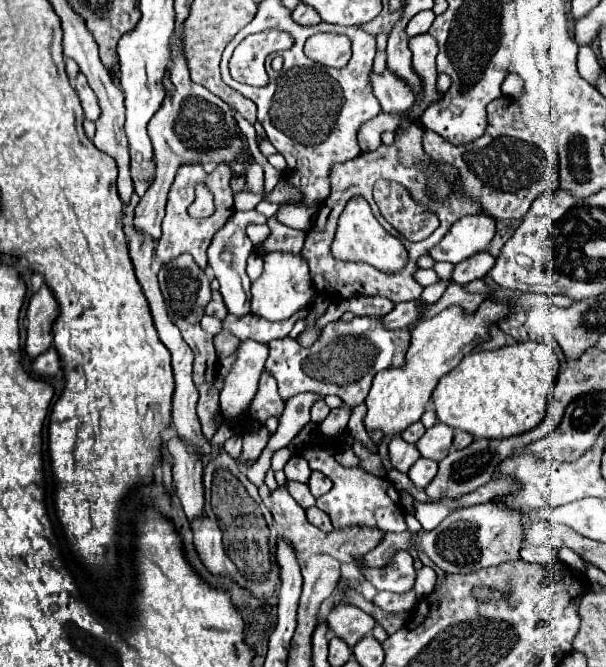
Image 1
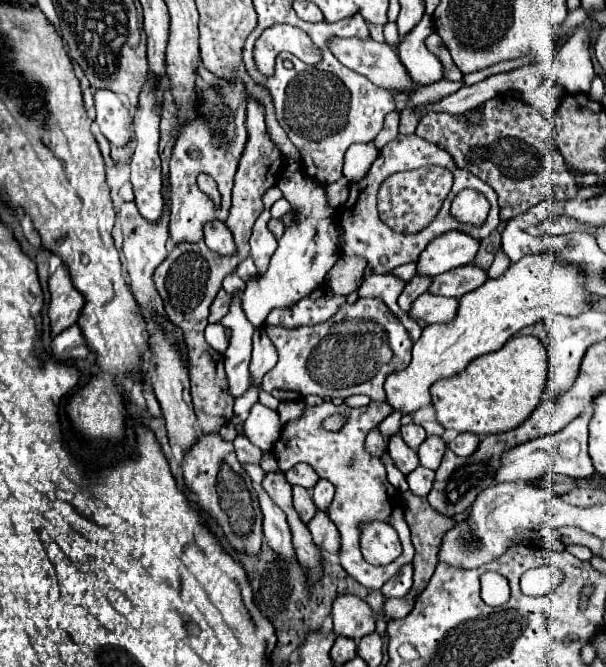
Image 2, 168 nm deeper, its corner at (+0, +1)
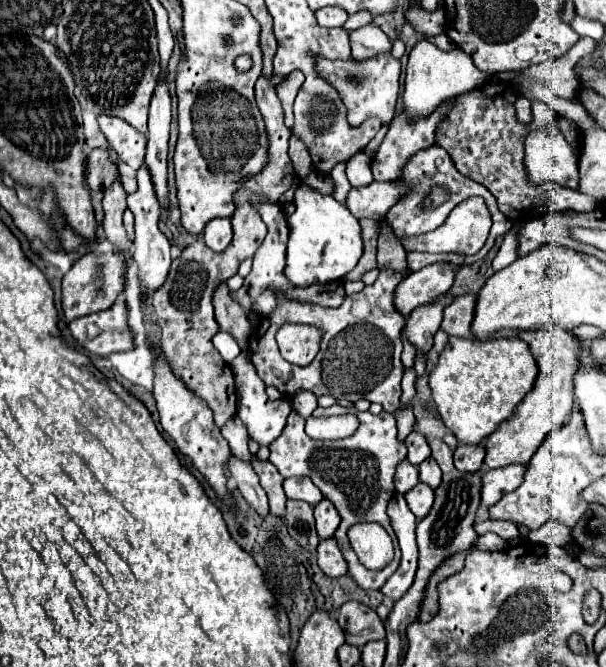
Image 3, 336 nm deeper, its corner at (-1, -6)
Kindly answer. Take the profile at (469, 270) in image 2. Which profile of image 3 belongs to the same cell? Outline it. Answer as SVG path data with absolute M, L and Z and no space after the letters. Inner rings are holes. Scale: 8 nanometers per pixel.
M444 295L436 303L416 309L406 321L406 329L404 329L406 339L416 347L416 353L424 355L424 359L428 359L428 353L434 345L434 333L438 331L442 321L442 309L450 301L452 297Z

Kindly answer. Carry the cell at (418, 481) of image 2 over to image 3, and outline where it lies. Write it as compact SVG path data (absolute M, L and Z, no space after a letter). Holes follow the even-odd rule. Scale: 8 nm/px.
M418 483L414 489L410 489L406 493L406 503L408 503L410 511L418 519L422 519L422 517L426 517L430 513L432 501L434 501L434 491L428 485L424 485L424 483Z

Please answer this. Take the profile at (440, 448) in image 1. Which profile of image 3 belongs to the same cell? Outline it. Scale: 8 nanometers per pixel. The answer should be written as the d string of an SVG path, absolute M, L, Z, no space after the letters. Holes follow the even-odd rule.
M430 457L426 463L418 465L418 471L420 471L420 481L426 483L428 487L436 489L440 485L440 479L442 479L442 471L438 467L438 463Z

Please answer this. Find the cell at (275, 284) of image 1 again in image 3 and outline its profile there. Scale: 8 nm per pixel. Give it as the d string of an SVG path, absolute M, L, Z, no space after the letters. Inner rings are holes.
M300 185L294 195L296 211L288 217L290 239L286 257L286 277L294 285L330 283L342 279L350 273L358 259L362 257L362 227L358 219L330 195L320 195L316 191Z

